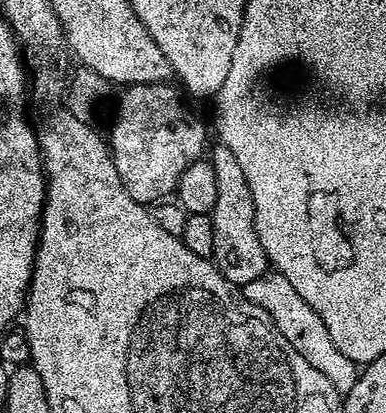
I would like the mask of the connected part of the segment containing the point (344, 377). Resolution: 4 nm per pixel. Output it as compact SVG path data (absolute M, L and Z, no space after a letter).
M270 270L266 275L241 285L240 291L244 298L248 298L266 311L268 318L272 318L276 330L280 330L280 334L284 334L284 338L288 338L288 342L296 346L298 353L314 369L320 370L320 374L324 374L324 378L328 378L328 382L332 382L332 386L336 386L340 394L356 386L356 378L360 371L359 365L354 364L352 358L347 358L336 347L336 342L332 342L332 337L328 335L324 322L320 322L320 314L316 314L316 310L312 310L312 306L308 306L308 302L300 298L300 293L293 288L292 282L288 282L288 278Z

